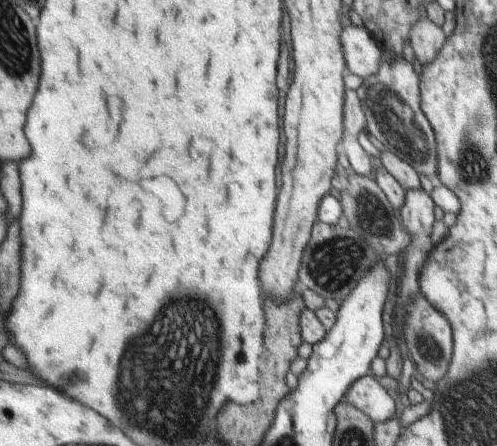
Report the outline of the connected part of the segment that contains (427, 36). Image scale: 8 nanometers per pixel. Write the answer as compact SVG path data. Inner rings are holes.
M418 17L412 23L408 35L414 57L421 65L430 62L435 57L445 38L441 28L427 17Z

